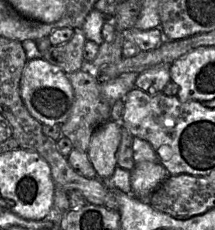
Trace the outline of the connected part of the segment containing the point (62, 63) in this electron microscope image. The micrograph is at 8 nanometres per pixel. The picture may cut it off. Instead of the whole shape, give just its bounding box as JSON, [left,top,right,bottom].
[43,28,87,75]

